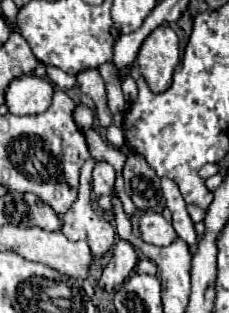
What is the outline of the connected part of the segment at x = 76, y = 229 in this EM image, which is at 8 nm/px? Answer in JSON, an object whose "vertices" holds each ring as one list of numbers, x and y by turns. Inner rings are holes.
{"vertices":[[88,158,80,170,80,190,72,208,64,214,62,234,68,240,84,240,90,246,94,258,102,258,114,246,114,228,110,222,100,218,90,206,90,178,94,160]]}

